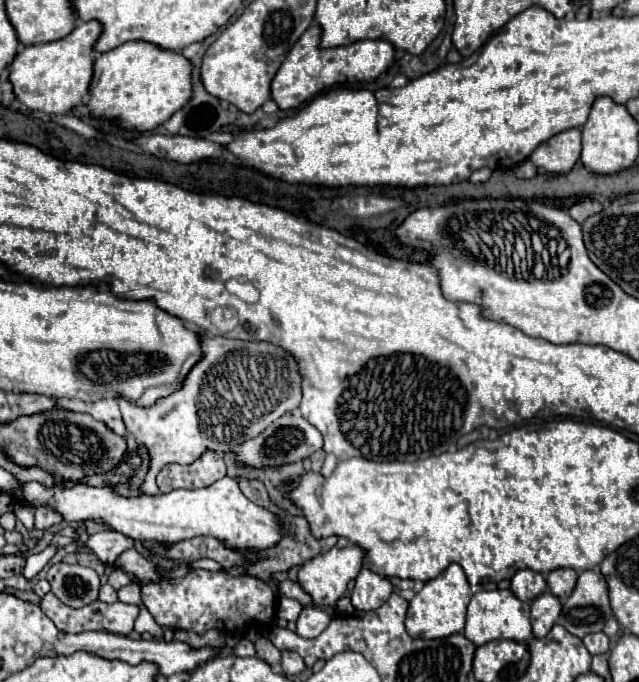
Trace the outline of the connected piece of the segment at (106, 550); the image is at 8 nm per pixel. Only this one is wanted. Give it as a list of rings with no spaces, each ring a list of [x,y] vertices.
[[[99,531],[99,533],[91,535],[87,541],[87,547],[93,549],[95,555],[103,563],[115,561],[123,551],[133,549],[133,545],[135,545],[135,541],[119,531]]]

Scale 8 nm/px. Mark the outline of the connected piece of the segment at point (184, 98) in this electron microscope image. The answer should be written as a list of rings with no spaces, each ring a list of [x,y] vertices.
[[[127,41],[95,59],[89,111],[93,117],[117,121],[125,129],[153,131],[191,99],[193,65],[183,53],[169,51],[147,41]]]

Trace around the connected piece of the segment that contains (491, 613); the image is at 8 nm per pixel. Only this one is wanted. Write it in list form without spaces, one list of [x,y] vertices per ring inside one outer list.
[[[501,589],[477,591],[467,607],[467,623],[463,635],[475,645],[483,645],[493,639],[511,639],[523,643],[533,637],[529,621],[529,603],[519,601],[511,591],[501,591]]]

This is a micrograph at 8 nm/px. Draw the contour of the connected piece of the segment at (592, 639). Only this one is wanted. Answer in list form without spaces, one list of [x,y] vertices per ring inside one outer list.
[[[591,633],[583,637],[583,643],[591,655],[601,655],[609,651],[609,637],[605,633]]]

